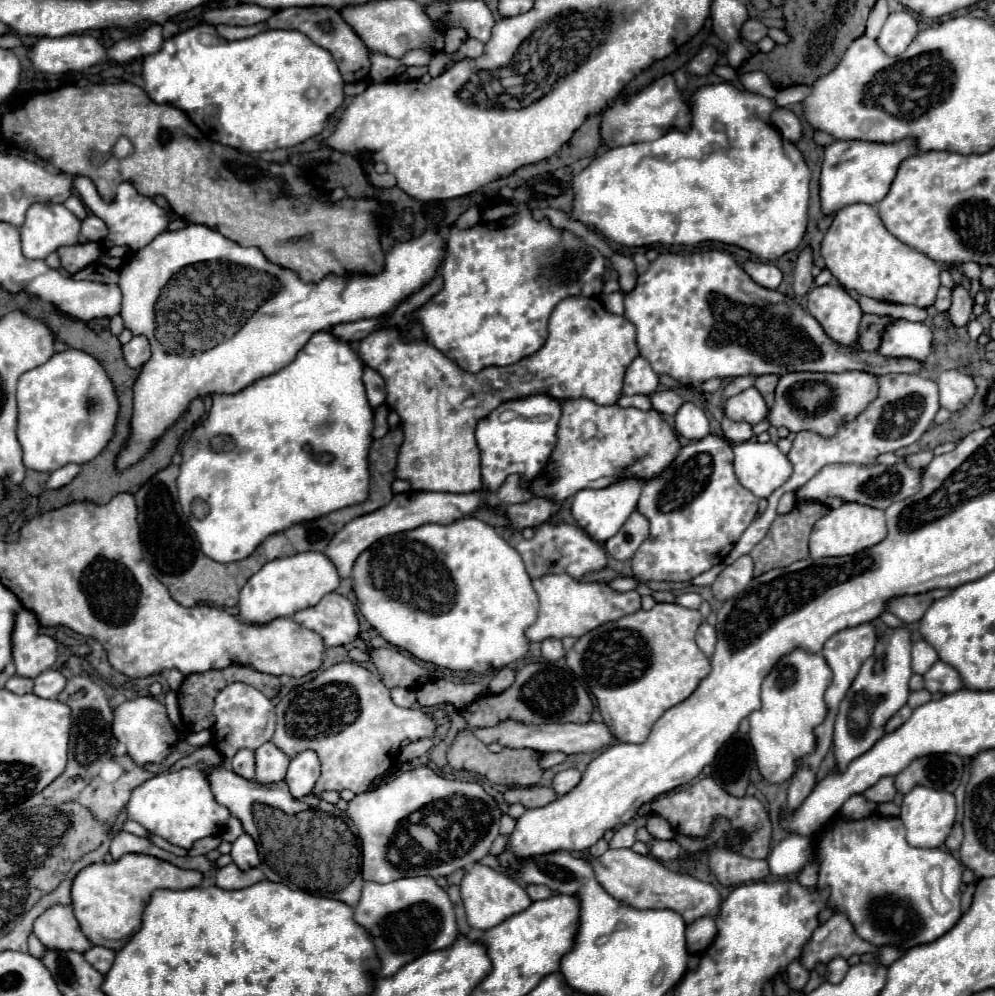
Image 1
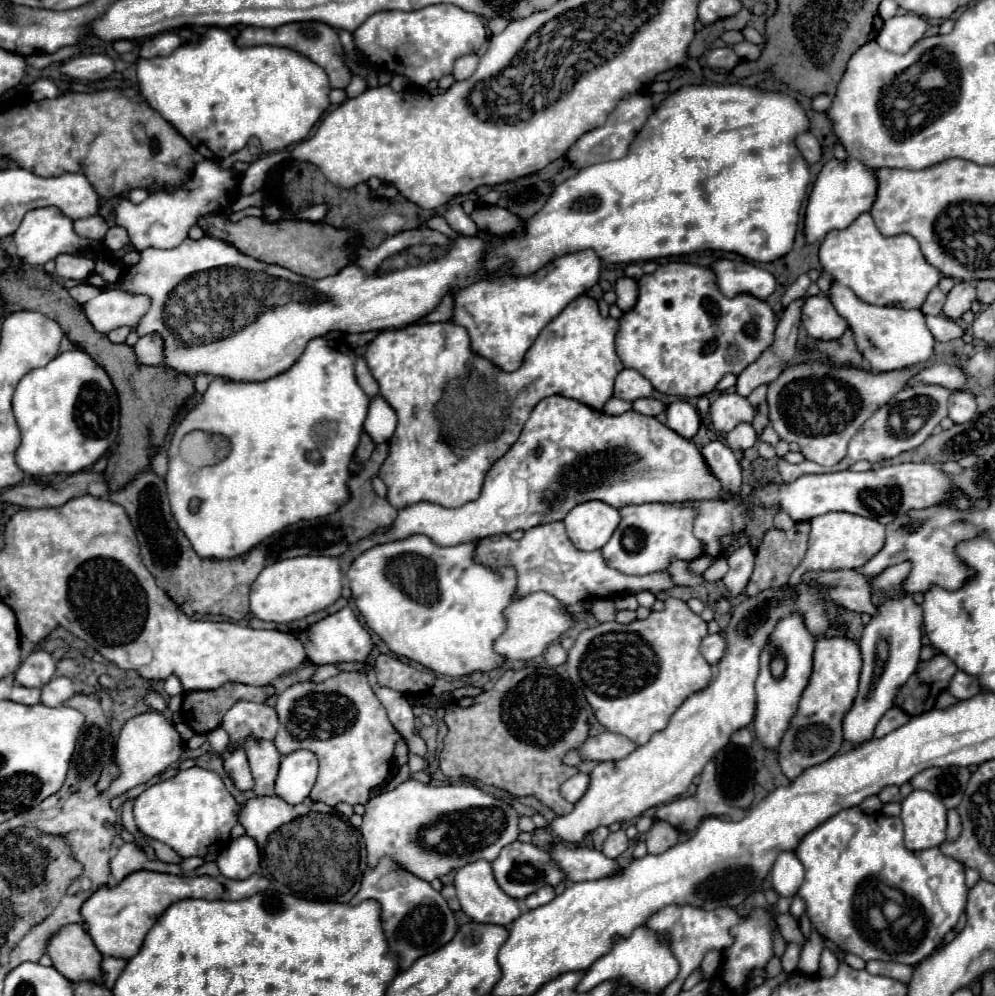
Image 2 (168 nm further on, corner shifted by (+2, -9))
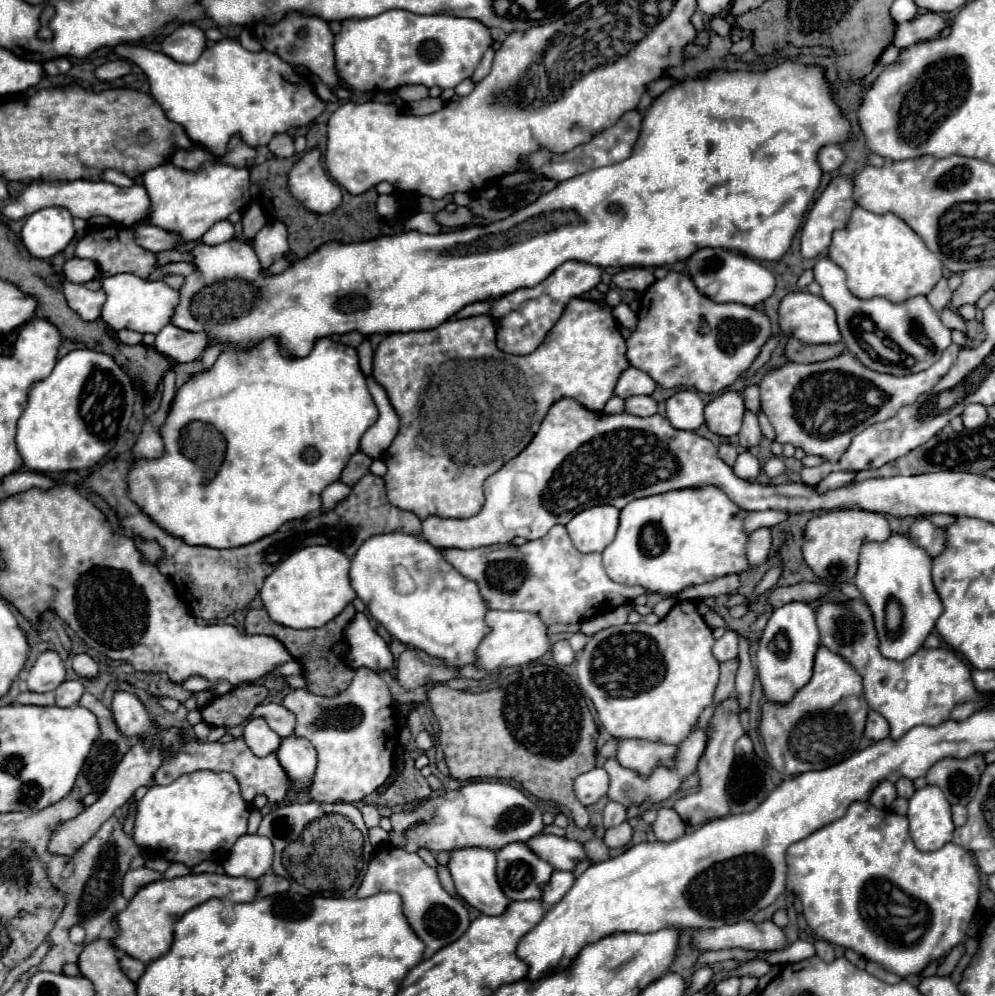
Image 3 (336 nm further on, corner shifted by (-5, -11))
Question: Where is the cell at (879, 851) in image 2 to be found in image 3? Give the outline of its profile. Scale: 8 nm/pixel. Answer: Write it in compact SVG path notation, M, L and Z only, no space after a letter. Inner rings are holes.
M859 801L859 803L851 803L851 807L847 809L847 813L837 819L835 823L829 823L825 827L821 827L819 831L811 833L809 837L793 843L789 849L787 849L787 891L797 895L801 905L803 905L803 915L807 919L807 925L811 927L811 931L815 933L817 939L823 939L823 941L829 941L829 943L835 943L835 945L841 945L845 949L853 949L857 951L859 955L863 955L867 961L875 961L879 963L883 969L899 975L899 977L909 977L909 975L915 975L919 971L923 971L931 961L937 961L941 957L945 957L957 943L963 941L965 937L965 931L973 919L973 915L977 913L977 907L979 907L979 871L977 871L977 865L973 861L973 855L969 851L965 851L963 847L955 845L955 843L945 843L941 849L937 851L931 851L931 853L923 853L919 851L915 845L913 845L913 839L909 835L909 829L907 829L907 817L901 817L889 809L883 809L879 811L877 807L871 807L869 801ZM893 903L893 905L905 905L911 909L913 915L909 917L897 917L897 915L891 915L887 905Z

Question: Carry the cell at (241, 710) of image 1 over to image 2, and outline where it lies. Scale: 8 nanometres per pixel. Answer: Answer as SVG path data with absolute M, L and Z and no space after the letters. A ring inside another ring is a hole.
M236 701L236 705L224 715L220 725L228 735L232 749L244 749L248 739L272 741L278 729L278 717L266 703Z

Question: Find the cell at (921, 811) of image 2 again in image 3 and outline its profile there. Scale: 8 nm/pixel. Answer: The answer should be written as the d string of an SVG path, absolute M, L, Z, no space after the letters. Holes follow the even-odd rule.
M927 785L917 789L909 799L909 833L919 851L941 849L953 837L951 805L939 787Z

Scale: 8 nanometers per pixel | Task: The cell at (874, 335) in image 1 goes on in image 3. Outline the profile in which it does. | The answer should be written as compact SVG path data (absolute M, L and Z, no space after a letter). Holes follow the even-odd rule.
M789 339L783 353L793 363L815 363L815 361L827 361L845 351L843 343L835 345L805 345L797 339Z

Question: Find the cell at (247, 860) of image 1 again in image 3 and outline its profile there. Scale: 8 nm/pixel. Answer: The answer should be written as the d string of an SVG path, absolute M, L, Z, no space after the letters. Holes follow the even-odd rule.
M241 835L233 845L229 859L223 863L223 869L231 877L249 877L259 879L271 869L273 863L273 843L261 835Z

